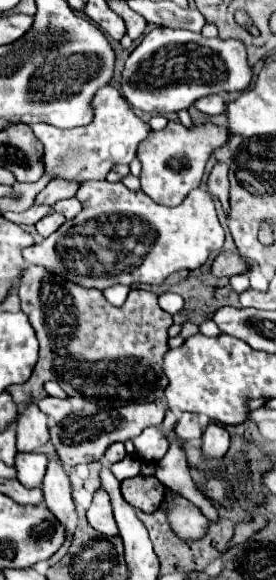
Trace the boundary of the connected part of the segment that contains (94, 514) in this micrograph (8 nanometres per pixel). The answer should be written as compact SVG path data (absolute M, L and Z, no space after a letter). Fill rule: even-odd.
M99 489L95 493L95 499L91 503L91 507L87 509L87 519L89 519L89 525L99 531L101 535L105 537L115 537L119 535L119 529L117 529L117 523L113 519L113 513L111 513L111 503L109 503L109 497L107 493L103 493L103 489Z

